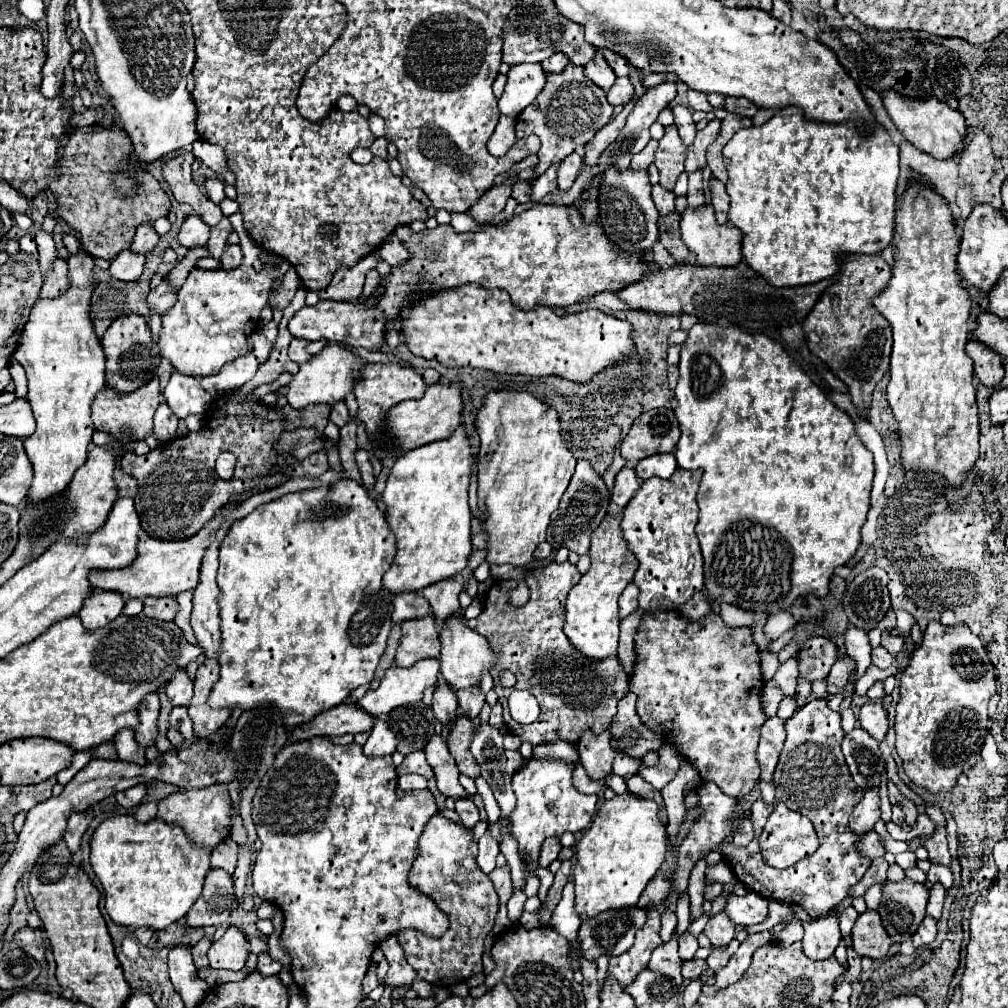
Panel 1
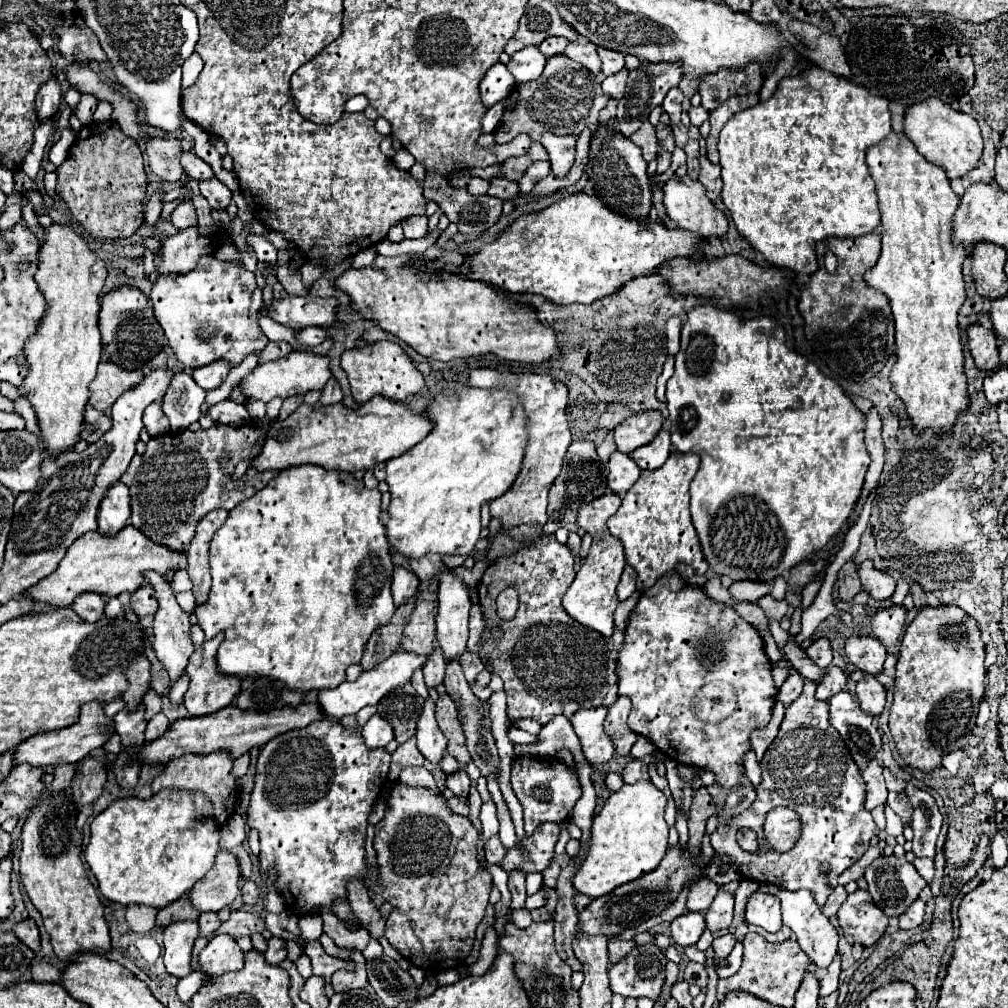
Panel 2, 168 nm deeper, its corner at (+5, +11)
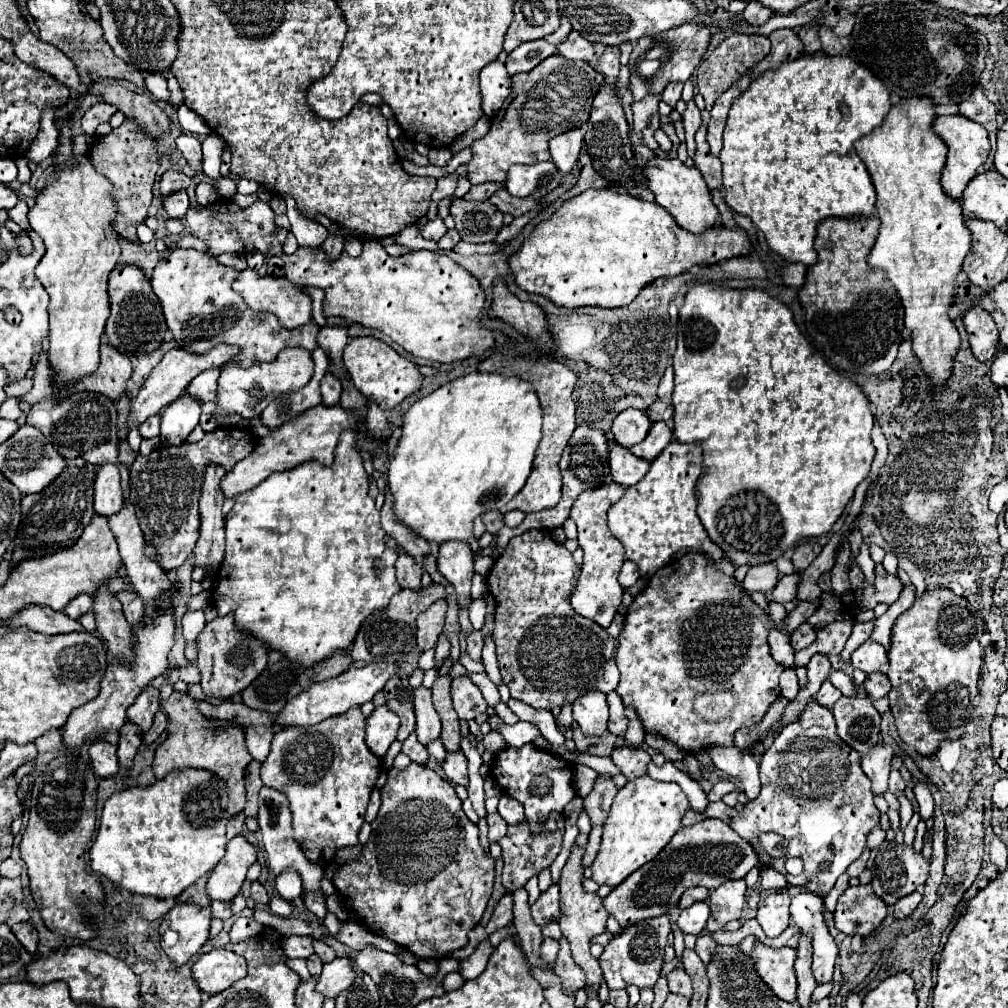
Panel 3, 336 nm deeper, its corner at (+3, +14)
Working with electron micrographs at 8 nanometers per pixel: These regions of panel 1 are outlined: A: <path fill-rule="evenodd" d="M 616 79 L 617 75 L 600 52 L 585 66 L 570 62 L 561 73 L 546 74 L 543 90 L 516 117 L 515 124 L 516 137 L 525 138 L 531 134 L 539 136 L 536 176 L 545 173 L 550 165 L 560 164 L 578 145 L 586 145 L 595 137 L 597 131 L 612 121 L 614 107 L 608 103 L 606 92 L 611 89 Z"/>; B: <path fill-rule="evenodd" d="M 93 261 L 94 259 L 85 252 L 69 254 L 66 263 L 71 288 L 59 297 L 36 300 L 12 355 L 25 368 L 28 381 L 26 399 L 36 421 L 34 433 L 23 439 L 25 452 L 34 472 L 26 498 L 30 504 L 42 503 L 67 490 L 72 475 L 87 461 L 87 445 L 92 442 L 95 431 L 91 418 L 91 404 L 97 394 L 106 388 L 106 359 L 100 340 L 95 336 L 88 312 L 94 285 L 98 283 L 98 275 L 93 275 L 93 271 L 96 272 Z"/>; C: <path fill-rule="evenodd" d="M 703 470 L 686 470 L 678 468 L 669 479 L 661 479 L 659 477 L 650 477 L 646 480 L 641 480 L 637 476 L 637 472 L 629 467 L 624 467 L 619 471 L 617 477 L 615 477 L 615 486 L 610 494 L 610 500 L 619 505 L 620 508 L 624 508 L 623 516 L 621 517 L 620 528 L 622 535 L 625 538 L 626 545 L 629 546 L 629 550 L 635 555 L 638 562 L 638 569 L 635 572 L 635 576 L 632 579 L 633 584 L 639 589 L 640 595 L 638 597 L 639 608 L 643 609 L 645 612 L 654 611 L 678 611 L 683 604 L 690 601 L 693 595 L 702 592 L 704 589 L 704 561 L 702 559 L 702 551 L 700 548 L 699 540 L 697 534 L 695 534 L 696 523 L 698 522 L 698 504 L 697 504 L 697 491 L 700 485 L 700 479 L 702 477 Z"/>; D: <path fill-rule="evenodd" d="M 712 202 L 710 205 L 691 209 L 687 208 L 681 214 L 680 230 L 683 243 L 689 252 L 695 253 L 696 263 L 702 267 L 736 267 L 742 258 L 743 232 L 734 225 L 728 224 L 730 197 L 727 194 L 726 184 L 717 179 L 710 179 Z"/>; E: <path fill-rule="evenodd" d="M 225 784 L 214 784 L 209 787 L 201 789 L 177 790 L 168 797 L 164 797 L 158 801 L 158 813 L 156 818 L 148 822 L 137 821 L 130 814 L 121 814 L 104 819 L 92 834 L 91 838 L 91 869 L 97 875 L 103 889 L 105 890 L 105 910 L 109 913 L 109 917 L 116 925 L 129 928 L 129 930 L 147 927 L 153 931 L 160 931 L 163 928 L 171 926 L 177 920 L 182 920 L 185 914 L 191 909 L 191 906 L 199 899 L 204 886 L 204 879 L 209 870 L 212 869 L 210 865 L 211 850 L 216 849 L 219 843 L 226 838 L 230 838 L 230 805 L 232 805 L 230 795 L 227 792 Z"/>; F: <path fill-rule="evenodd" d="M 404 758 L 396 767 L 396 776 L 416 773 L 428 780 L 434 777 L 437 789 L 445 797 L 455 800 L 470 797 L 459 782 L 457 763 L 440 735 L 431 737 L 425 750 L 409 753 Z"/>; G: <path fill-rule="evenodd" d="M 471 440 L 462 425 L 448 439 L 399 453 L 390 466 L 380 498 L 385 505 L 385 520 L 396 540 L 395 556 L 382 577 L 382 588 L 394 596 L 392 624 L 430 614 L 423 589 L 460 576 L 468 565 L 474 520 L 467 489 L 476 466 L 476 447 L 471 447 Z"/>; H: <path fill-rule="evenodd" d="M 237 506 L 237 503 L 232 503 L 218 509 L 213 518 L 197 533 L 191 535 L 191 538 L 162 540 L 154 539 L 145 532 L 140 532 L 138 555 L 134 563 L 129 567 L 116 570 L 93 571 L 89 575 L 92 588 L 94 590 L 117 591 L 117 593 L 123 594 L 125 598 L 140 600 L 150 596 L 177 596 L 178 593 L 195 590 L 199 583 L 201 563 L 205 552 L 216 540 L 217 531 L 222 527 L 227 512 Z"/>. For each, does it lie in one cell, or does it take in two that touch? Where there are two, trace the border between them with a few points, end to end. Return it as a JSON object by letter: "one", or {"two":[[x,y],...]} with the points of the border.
{"A":{"two":[[585,66],[584,74],[606,91]]},"B":"one","C":{"two":[[642,480],[633,494],[624,508]]},"D":{"two":[[710,204],[715,219],[721,224],[727,224]]},"E":{"two":[[155,818],[169,824],[178,825],[192,843],[210,850]]},"F":{"two":[[424,750],[426,761],[432,768],[434,776]]},"G":{"two":[[421,592],[403,592],[394,596]]},"H":"one"}

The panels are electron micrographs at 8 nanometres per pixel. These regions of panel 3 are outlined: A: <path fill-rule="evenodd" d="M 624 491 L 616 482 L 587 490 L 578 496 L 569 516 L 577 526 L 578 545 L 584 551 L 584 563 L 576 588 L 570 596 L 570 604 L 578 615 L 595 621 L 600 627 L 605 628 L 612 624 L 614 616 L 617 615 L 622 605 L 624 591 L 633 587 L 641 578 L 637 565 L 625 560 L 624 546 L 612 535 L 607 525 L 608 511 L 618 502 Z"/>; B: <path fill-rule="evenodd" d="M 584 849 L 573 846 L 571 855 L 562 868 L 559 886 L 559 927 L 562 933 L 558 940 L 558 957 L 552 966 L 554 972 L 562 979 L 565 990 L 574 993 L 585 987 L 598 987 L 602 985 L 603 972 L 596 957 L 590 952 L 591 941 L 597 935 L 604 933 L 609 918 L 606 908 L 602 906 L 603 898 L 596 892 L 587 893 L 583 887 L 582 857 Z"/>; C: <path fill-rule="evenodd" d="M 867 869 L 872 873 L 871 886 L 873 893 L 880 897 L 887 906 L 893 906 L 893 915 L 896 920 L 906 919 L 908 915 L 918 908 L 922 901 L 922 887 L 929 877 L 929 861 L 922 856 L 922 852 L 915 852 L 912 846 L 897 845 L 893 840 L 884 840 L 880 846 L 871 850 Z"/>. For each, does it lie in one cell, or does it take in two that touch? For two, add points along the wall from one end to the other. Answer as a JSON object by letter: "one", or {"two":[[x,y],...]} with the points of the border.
{"A":{"two":[[624,559],[618,576],[619,584],[624,590]]},"B":{"two":[[563,934],[569,946],[571,957],[581,968],[584,975],[585,986]]},"C":{"two":[[919,890],[916,889],[902,896],[893,906]]}}

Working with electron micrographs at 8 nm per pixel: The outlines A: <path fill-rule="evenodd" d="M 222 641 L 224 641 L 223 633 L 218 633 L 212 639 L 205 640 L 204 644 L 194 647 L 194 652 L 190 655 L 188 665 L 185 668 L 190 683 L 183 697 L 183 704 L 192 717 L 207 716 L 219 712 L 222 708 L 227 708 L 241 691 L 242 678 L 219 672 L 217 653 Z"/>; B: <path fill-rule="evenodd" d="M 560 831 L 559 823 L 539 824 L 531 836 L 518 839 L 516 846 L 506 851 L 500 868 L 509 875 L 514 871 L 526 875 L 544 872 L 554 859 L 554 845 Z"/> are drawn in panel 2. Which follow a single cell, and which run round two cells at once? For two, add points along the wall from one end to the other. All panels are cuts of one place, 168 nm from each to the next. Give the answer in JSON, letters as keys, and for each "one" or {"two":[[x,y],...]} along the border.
{"A":"one","B":"one"}

